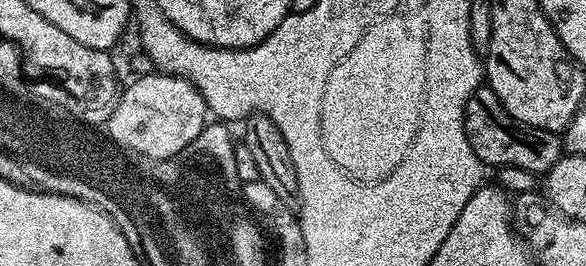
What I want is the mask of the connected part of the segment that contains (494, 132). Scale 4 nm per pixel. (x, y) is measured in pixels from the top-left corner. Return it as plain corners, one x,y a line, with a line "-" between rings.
489,85
476,88
472,97
468,97
468,105
464,109
464,129
468,133
468,145
472,145
476,157
480,157
487,168
516,166
517,169
545,173
564,154
564,139
559,132
536,129
516,121
516,117
512,117
512,113
500,105
500,97
492,93

